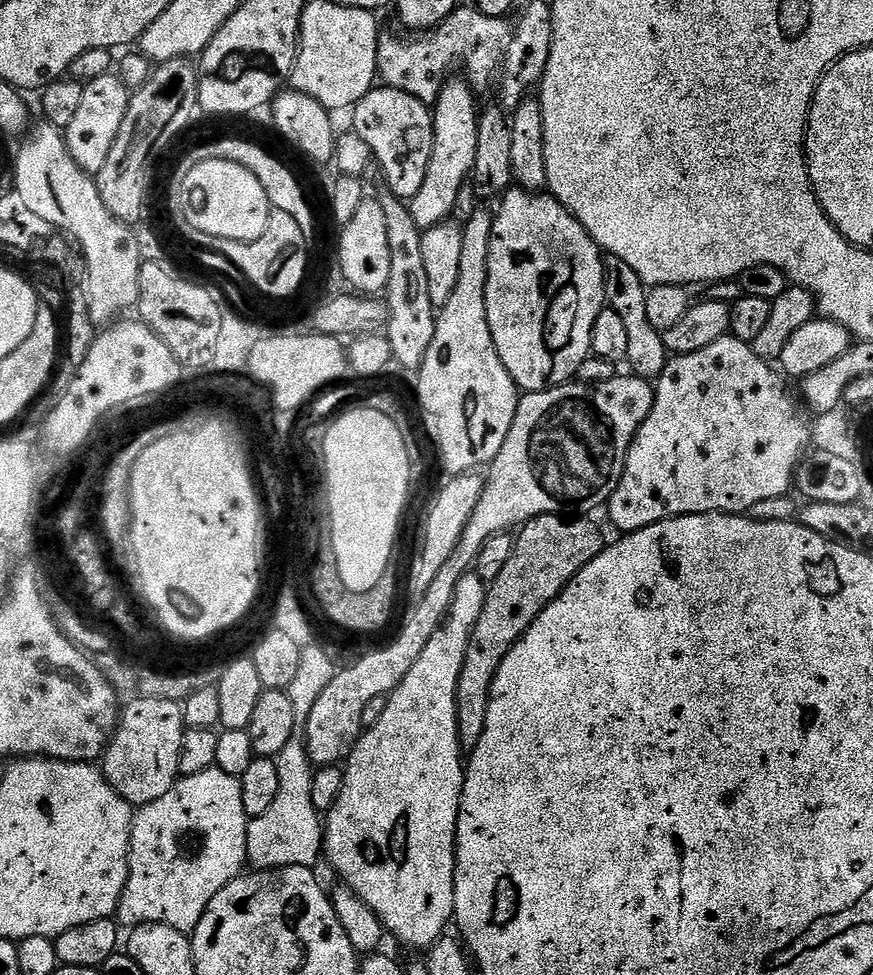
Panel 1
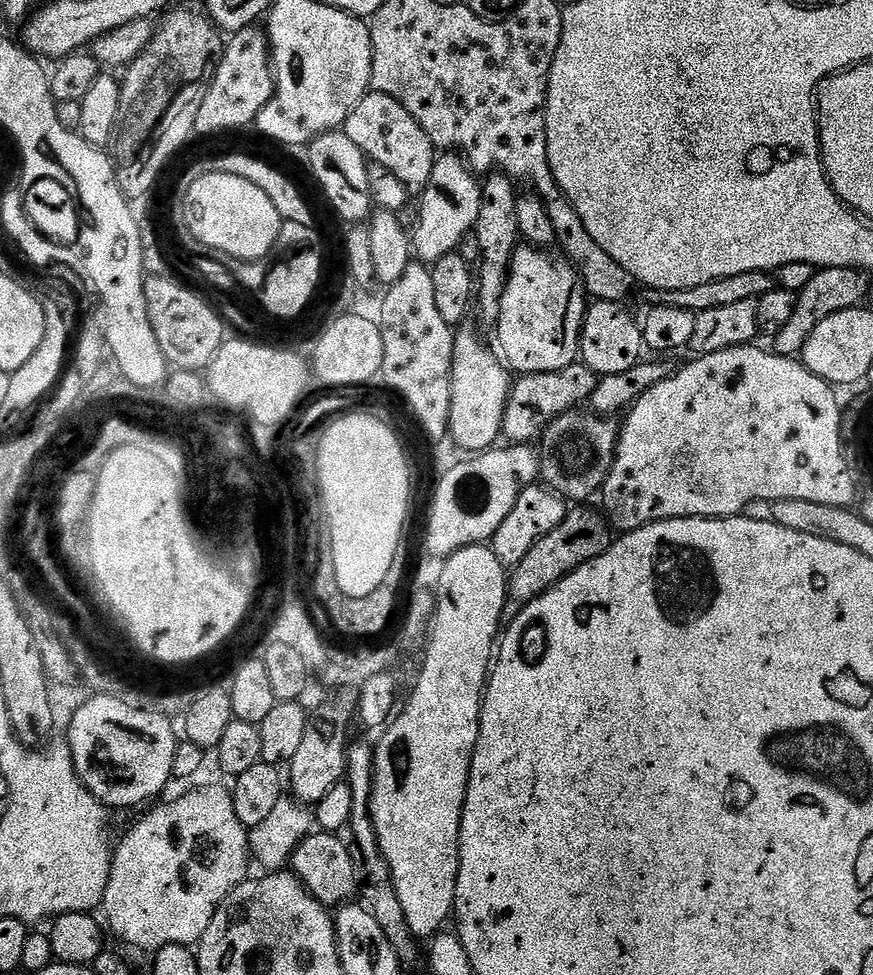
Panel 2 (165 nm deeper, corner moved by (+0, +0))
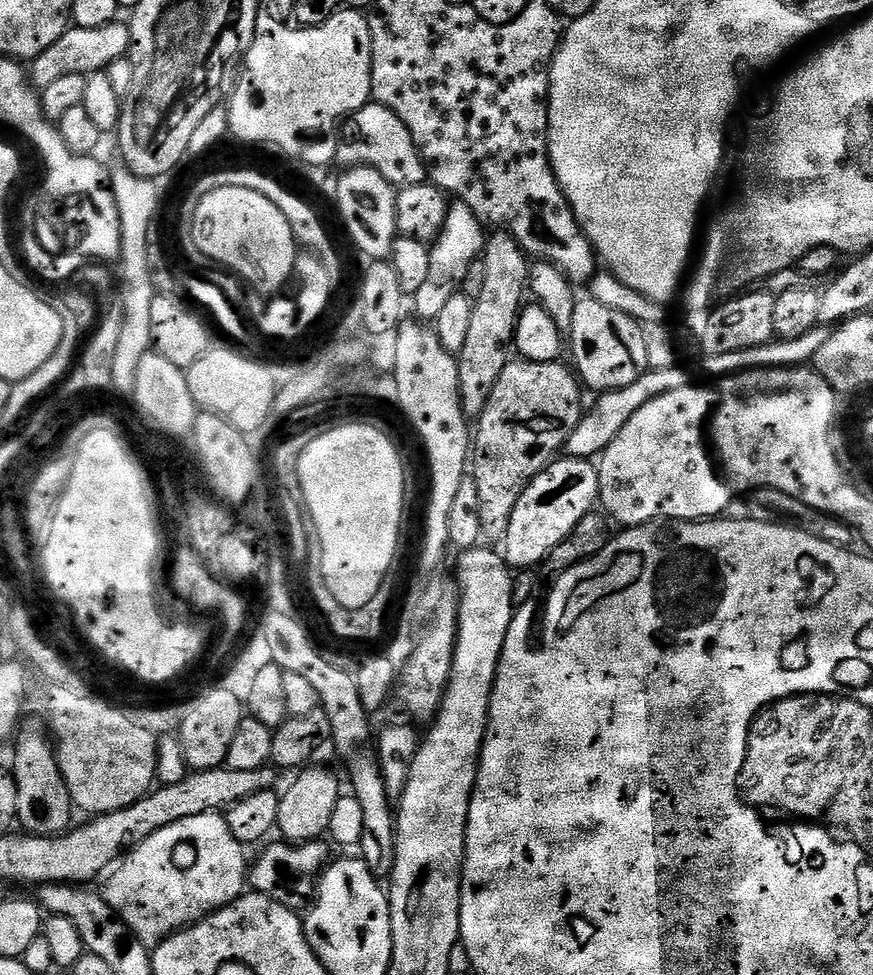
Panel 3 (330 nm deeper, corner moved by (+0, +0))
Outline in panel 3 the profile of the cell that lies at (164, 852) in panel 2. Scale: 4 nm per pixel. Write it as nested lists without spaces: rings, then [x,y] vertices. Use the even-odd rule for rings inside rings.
[[[219,811],[187,816],[166,825],[165,828],[159,828],[135,845],[107,873],[108,881],[104,888],[102,887],[102,895],[106,903],[116,911],[116,915],[123,920],[124,925],[143,944],[155,946],[161,940],[168,939],[172,933],[203,920],[216,909],[237,900],[246,888],[246,860],[244,864],[243,851],[245,852],[245,849],[240,841],[234,838],[234,834],[230,834],[228,821]]]

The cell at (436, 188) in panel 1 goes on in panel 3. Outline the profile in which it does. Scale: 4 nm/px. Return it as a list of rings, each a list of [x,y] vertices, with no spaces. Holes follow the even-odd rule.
[[[452,202],[448,205],[448,213],[445,216],[444,225],[431,241],[428,250],[428,269],[426,270],[426,282],[418,286],[414,293],[416,300],[415,315],[425,322],[435,322],[438,314],[442,314],[442,306],[453,293],[459,291],[466,278],[467,270],[472,263],[484,251],[486,239],[485,225],[470,210],[470,206],[459,202]]]

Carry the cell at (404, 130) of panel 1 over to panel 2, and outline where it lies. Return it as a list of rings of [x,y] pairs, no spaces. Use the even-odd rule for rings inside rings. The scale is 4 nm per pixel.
[[[369,91],[368,95],[358,102],[358,106],[350,110],[342,131],[350,138],[350,142],[354,142],[354,146],[358,146],[358,150],[364,152],[371,163],[390,170],[409,194],[419,194],[426,190],[426,182],[430,182],[430,173],[434,171],[438,149],[430,142],[430,134],[426,134],[426,130],[422,130],[422,126],[414,122],[414,118],[410,118],[410,110],[406,110],[402,102],[381,92]]]

